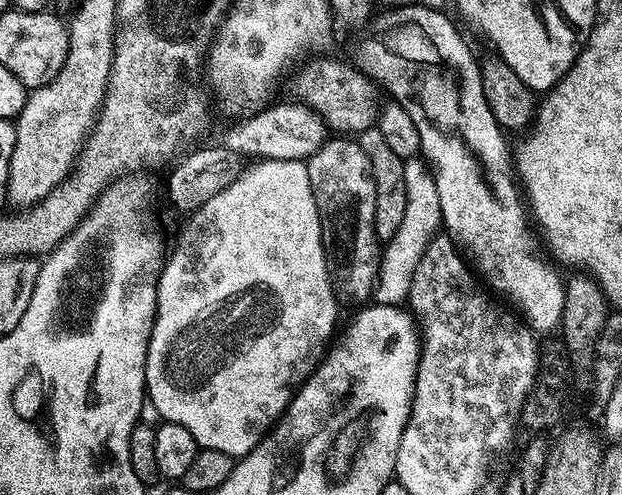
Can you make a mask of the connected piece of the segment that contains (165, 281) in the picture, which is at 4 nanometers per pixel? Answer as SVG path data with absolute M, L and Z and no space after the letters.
M269 158L267 160L259 161L252 172L245 173L236 182L230 184L228 188L219 192L219 194L211 196L210 200L202 204L196 210L191 211L188 223L184 226L184 231L180 234L180 239L176 242L176 248L171 249L170 255L167 257L164 269L160 273L160 280L157 283L157 301L156 301L156 322L152 325L152 335L148 341L148 355L146 356L146 380L144 385L146 387L146 398L161 415L159 416L163 421L173 422L174 424L182 424L182 428L186 428L186 432L190 432L190 436L194 436L197 447L200 450L217 450L218 452L226 452L234 460L239 460L244 455L254 449L259 442L264 439L265 434L272 429L280 420L288 402L293 398L299 390L303 382L306 381L311 374L316 371L317 366L320 365L321 358L326 353L326 347L333 341L336 330L336 302L338 303L338 295L332 288L332 278L328 275L328 265L326 264L326 256L324 255L324 245L322 244L322 228L320 227L320 217L318 216L318 208L314 200L314 192L310 188L310 172L307 165L301 159L294 160L274 160Z

